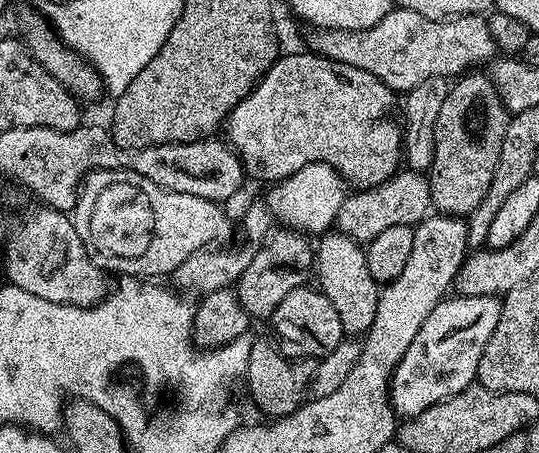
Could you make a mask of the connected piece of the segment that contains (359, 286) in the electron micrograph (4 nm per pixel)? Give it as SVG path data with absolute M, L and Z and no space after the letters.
M338 230L328 231L320 240L323 241L315 248L313 269L317 280L319 276L317 287L325 294L325 298L329 298L329 302L333 302L333 310L337 310L337 318L341 318L344 333L351 338L362 338L367 335L369 326L373 326L381 291L373 274L369 274L364 245Z

